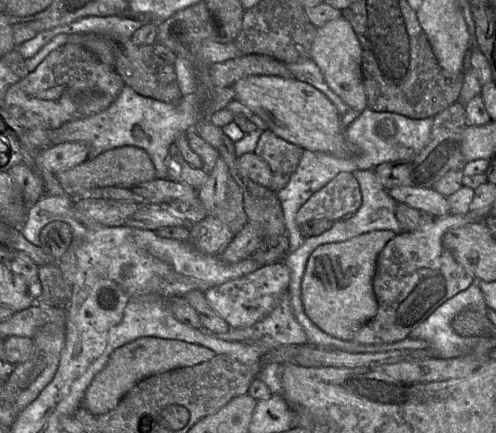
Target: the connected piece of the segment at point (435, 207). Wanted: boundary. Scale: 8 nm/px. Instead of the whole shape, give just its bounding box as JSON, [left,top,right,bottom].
[387,186,451,217]

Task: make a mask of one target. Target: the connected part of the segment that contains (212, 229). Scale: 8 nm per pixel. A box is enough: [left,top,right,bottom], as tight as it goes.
[188,216,235,255]

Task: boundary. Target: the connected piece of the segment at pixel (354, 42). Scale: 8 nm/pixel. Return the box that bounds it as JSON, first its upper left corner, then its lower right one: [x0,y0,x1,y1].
[310,16,367,112]

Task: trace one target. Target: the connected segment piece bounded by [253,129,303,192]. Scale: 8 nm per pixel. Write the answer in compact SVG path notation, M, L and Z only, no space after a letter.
M270 129L262 132L255 150L270 167L270 189L279 192L289 182L300 162L302 148L277 136Z

